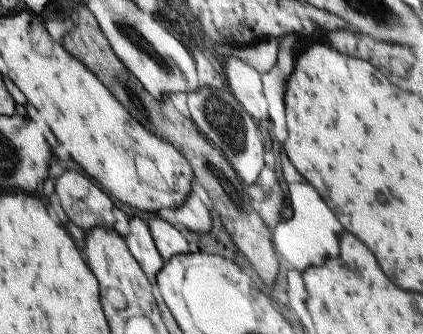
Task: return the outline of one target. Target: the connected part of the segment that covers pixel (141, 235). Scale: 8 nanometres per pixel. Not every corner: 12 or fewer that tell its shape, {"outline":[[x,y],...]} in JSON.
{"outline":[[131,216],[128,247],[151,283],[165,264],[146,221]]}

